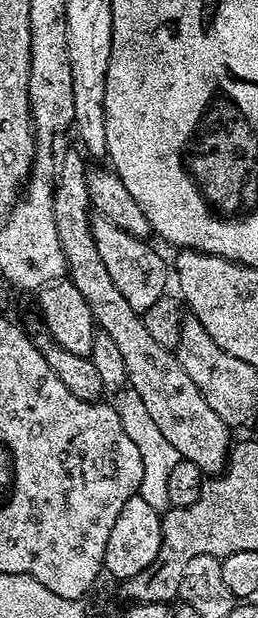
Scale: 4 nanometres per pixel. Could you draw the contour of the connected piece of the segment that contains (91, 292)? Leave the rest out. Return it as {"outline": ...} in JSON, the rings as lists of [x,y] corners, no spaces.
{"outline":[[[63,152],[60,157],[60,164],[58,167],[58,176],[54,183],[54,214],[56,215],[56,229],[60,235],[60,245],[66,256],[66,267],[68,270],[68,280],[74,284],[76,291],[80,291],[80,295],[84,295],[84,299],[88,299],[88,307],[92,311],[94,316],[95,326],[100,327],[101,332],[112,335],[112,339],[116,339],[118,350],[120,350],[124,359],[124,367],[126,368],[126,379],[129,388],[140,395],[141,402],[144,403],[145,409],[152,415],[153,422],[157,427],[160,427],[160,432],[168,439],[169,443],[172,443],[176,451],[182,459],[191,461],[196,467],[202,469],[203,474],[217,475],[225,470],[230,451],[232,448],[232,440],[230,441],[230,433],[232,433],[231,426],[224,423],[224,419],[220,419],[220,415],[216,415],[216,411],[212,411],[212,407],[208,407],[208,399],[200,390],[196,387],[196,383],[192,383],[192,379],[188,379],[188,371],[184,371],[184,367],[180,367],[177,356],[171,350],[160,347],[160,343],[156,343],[156,339],[152,339],[152,335],[148,335],[148,327],[144,327],[142,322],[142,314],[137,313],[136,310],[131,307],[130,304],[124,299],[124,295],[120,295],[120,290],[117,289],[116,283],[112,283],[112,275],[108,275],[108,267],[104,267],[104,259],[100,259],[100,251],[96,251],[96,239],[92,235],[92,206],[90,204],[90,196],[88,195],[88,183],[86,182],[86,171],[88,168],[87,162],[82,162],[83,154],[78,153],[66,153]]]}

